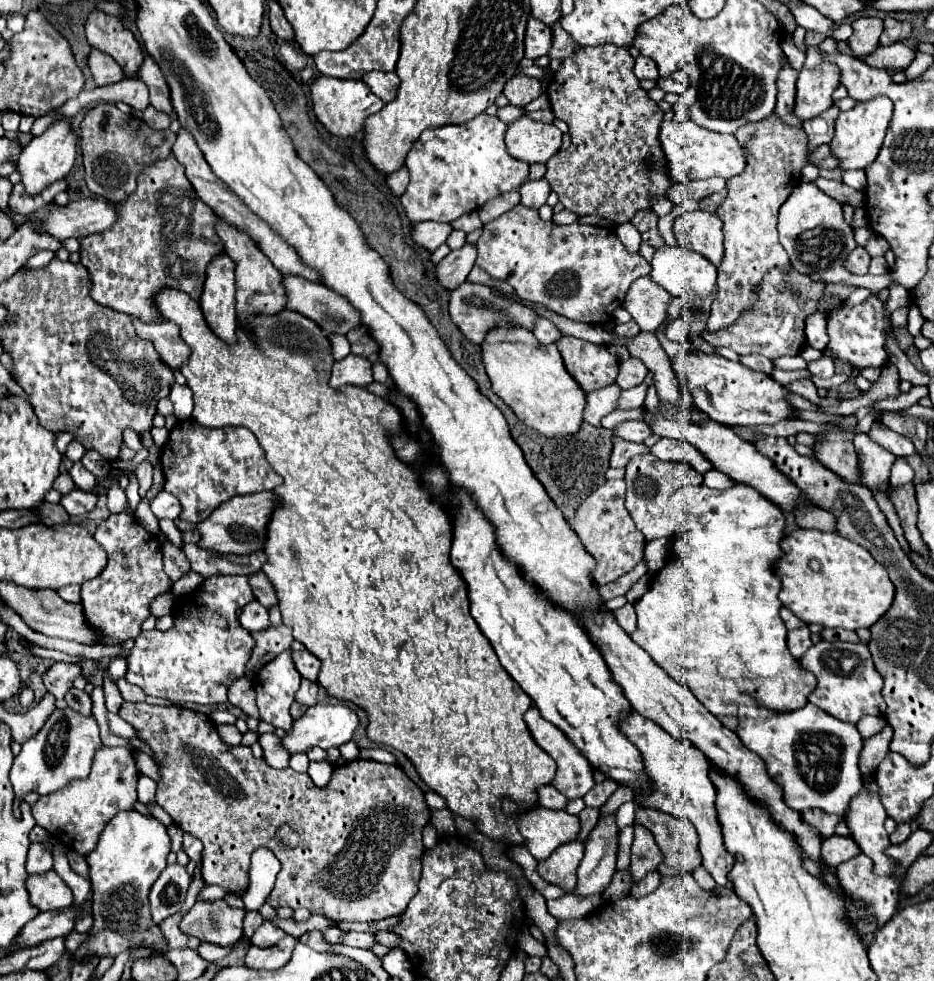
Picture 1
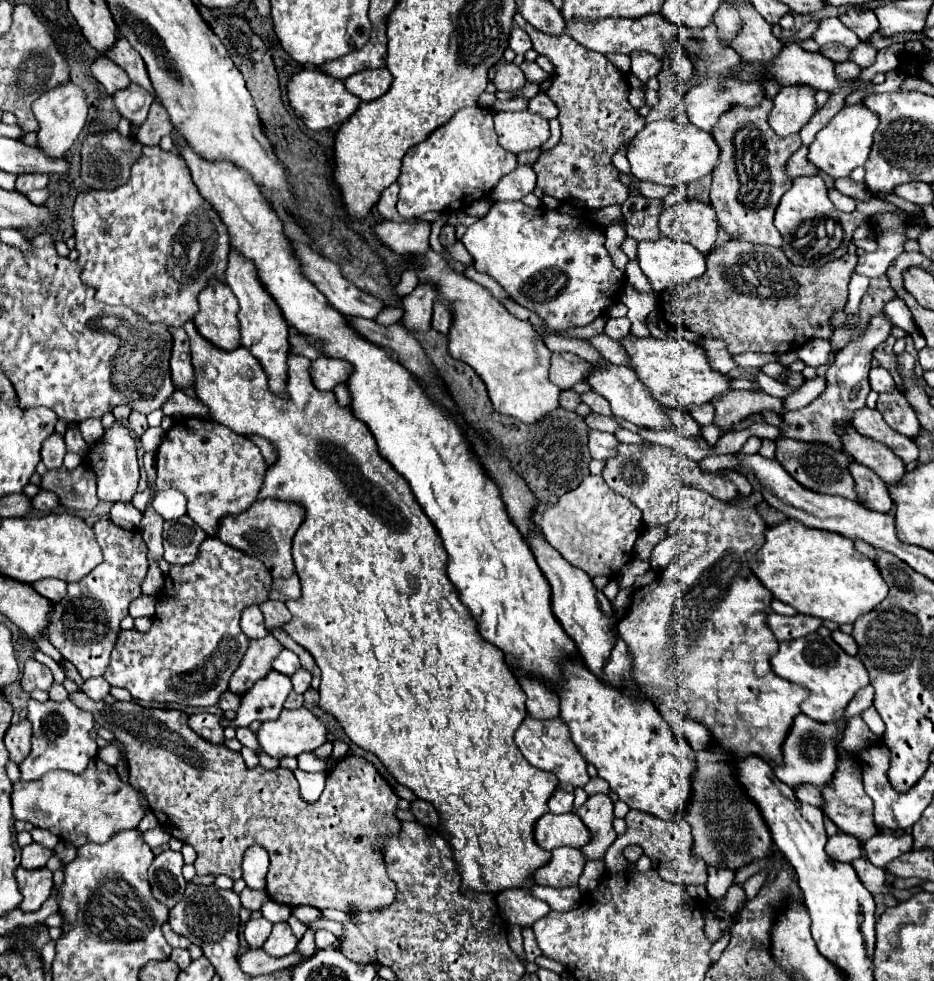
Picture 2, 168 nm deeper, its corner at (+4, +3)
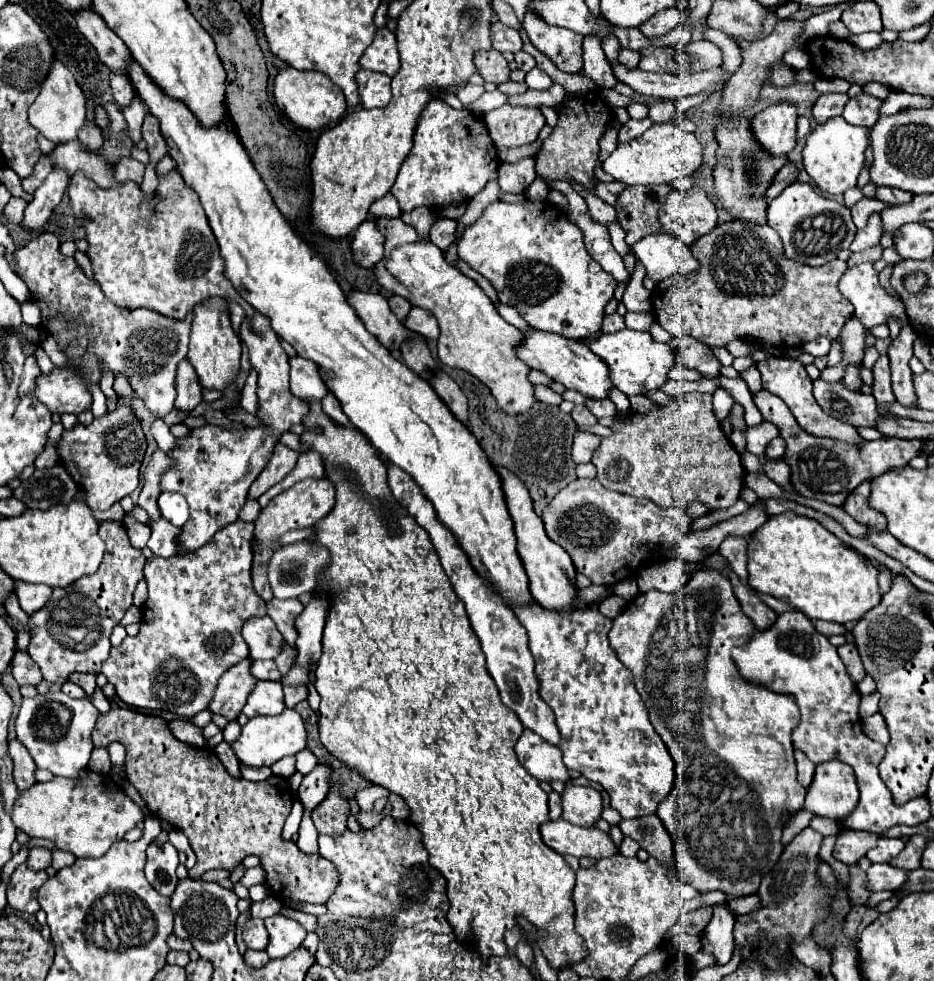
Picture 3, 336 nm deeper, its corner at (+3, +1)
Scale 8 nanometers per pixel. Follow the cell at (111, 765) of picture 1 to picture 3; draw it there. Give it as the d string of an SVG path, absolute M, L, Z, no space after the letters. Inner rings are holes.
M85 768L75 780L55 776L49 782L35 782L29 790L19 792L13 814L15 826L31 838L47 838L57 848L75 854L77 858L99 858L115 842L145 820L145 812L137 806L109 774L99 774Z

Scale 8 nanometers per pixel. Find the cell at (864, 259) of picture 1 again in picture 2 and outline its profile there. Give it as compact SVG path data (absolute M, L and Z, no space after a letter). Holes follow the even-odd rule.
M728 240L706 256L704 276L668 290L670 310L690 332L724 340L732 354L792 352L804 346L810 338L830 338L832 316L846 304L848 282L856 260L856 254L844 254L840 260L832 260L820 268L804 268L788 262L780 248L764 248L760 244L748 244L746 240Z

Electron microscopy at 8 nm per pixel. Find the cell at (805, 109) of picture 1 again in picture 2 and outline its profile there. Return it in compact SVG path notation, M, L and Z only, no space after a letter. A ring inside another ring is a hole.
M784 86L774 96L774 108L770 112L770 128L780 136L790 136L800 132L800 128L816 114L814 102L816 90L806 86Z

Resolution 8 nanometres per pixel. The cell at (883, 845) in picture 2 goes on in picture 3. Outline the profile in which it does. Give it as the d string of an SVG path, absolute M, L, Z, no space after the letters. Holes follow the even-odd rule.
M879 838L877 846L867 852L867 858L871 862L891 862L903 848L905 842L901 838Z

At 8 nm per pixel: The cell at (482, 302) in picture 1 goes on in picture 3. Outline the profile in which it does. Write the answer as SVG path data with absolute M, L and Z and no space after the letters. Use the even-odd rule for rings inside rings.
M413 308L413 310L409 312L409 316L405 318L403 324L405 324L409 330L413 330L413 332L423 334L425 338L431 338L431 340L437 340L437 338L439 338L437 320L435 320L435 316L433 316L429 310Z

